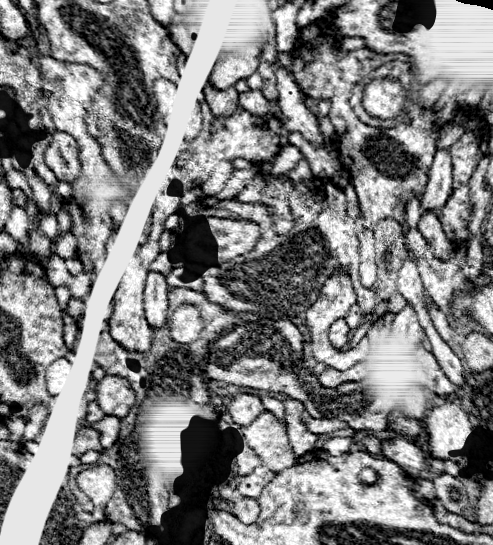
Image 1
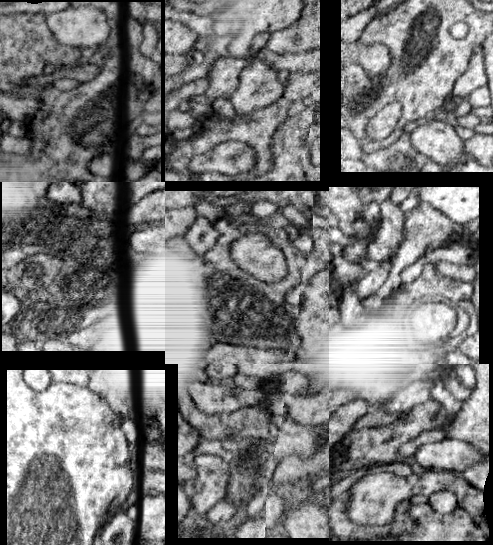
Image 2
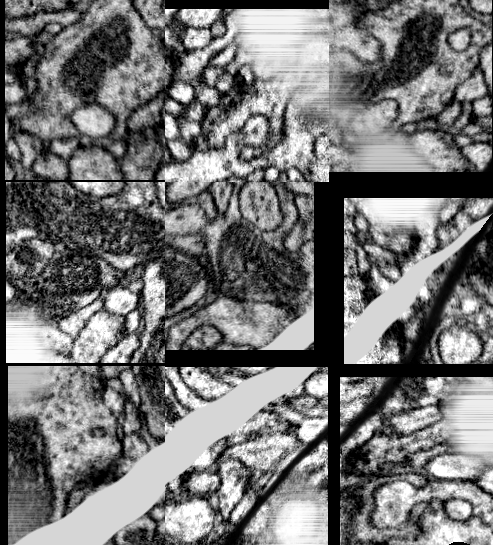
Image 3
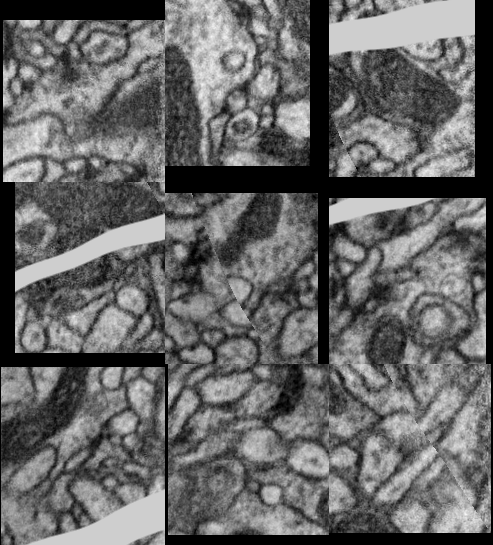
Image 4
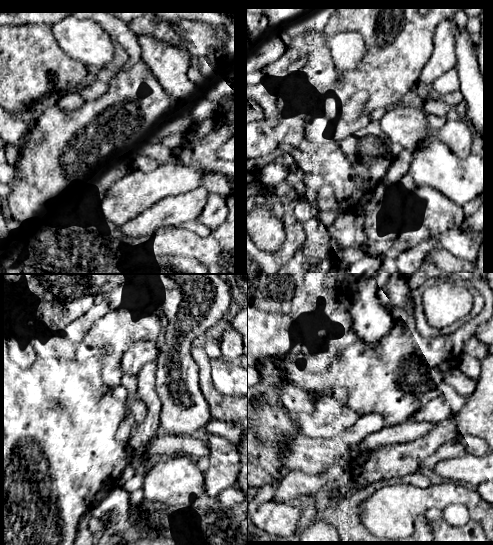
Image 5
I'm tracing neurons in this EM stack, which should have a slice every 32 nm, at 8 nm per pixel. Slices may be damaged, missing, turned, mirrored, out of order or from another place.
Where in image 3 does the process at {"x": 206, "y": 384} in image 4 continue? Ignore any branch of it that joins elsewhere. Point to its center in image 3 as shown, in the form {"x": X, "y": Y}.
{"x": 408, "y": 423}

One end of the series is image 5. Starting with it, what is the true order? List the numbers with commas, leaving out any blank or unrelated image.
5, 2, 3, 1, 4

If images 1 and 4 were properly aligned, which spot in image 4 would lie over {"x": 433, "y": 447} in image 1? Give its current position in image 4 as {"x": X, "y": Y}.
{"x": 281, "y": 104}

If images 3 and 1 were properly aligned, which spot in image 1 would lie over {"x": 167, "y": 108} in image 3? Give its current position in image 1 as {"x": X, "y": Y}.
{"x": 62, "y": 296}

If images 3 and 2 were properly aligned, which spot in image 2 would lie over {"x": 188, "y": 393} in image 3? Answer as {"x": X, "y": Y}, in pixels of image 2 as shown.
{"x": 192, "y": 405}

